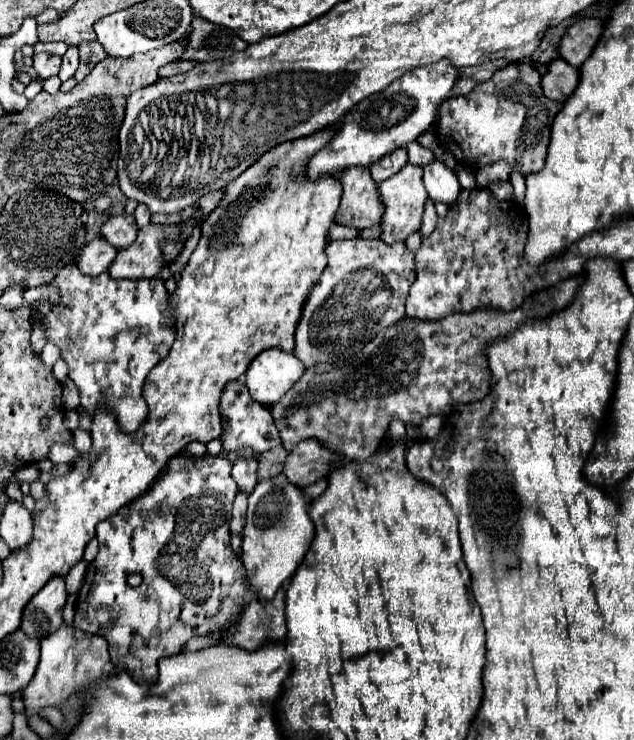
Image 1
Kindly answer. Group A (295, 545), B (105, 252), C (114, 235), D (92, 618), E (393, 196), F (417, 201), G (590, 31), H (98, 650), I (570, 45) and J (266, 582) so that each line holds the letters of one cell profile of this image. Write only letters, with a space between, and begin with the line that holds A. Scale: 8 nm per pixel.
A J
B
C
D
E F
G I
H

